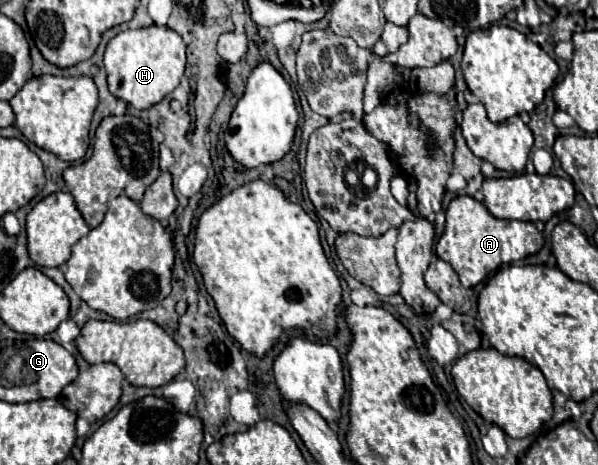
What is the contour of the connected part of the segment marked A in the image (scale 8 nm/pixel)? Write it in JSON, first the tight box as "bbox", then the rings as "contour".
{"bbox":[436,196,544,288],"contour":[[[458,196],[446,210],[446,230],[436,244],[436,254],[456,270],[464,288],[474,288],[500,266],[532,256],[543,246],[544,237],[532,222],[494,218],[482,202]]]}

